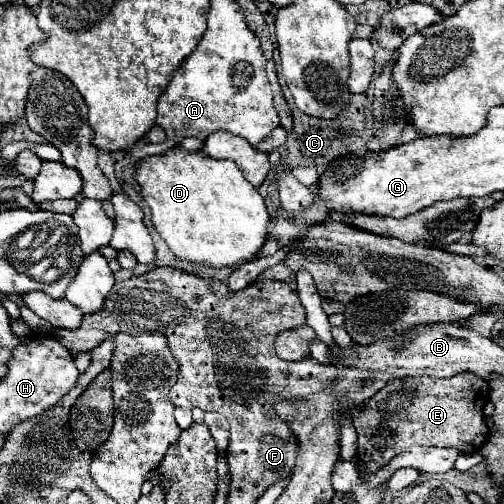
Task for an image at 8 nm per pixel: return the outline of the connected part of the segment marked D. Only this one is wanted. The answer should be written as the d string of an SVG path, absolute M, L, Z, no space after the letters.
M165 151L163 155L153 155L141 159L137 165L135 181L143 187L141 195L151 207L151 221L159 235L165 239L175 257L193 263L207 263L211 267L239 267L253 257L259 257L267 233L271 215L267 213L265 199L259 191L245 181L239 167L229 159L209 159L201 151Z

